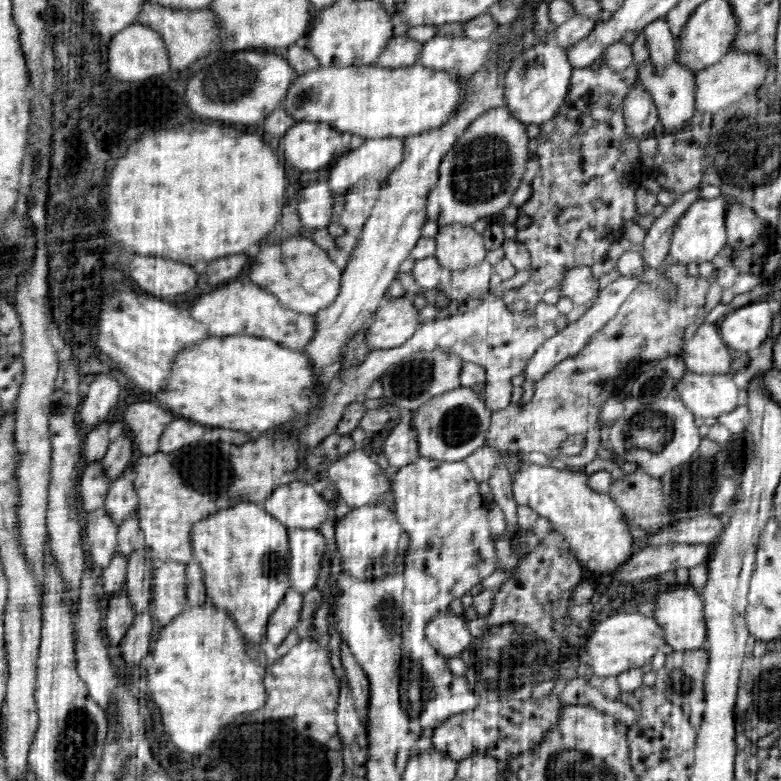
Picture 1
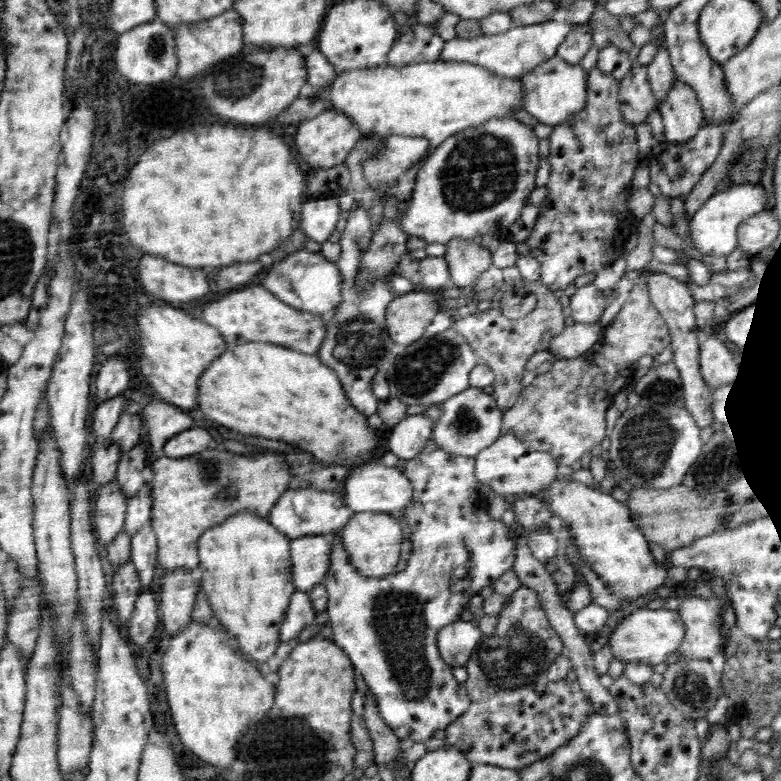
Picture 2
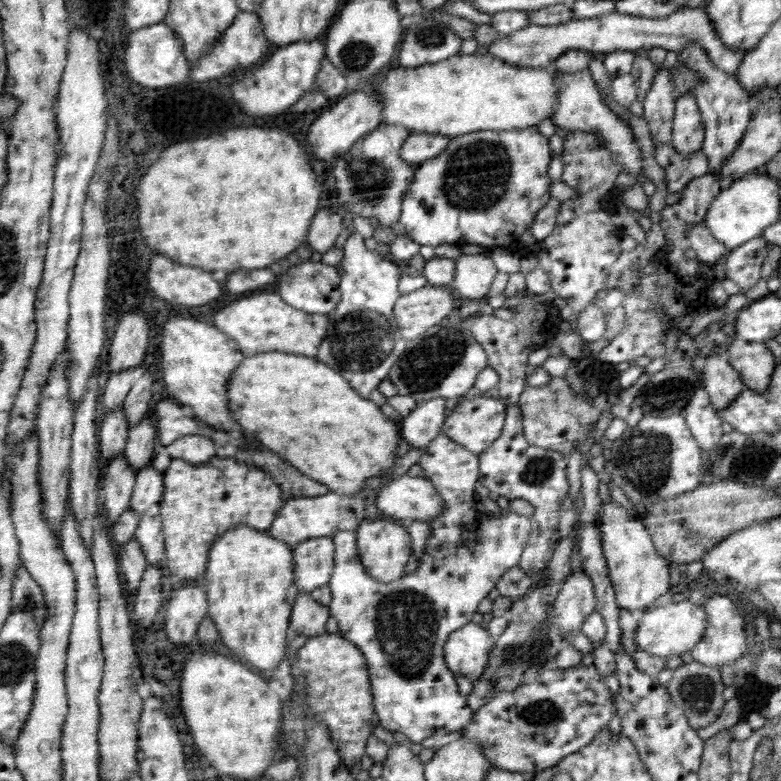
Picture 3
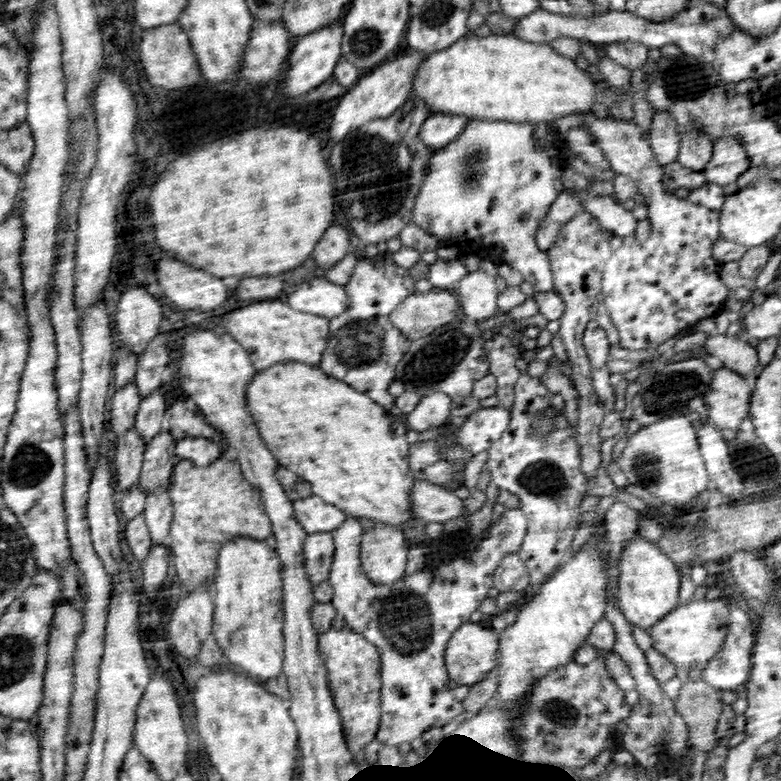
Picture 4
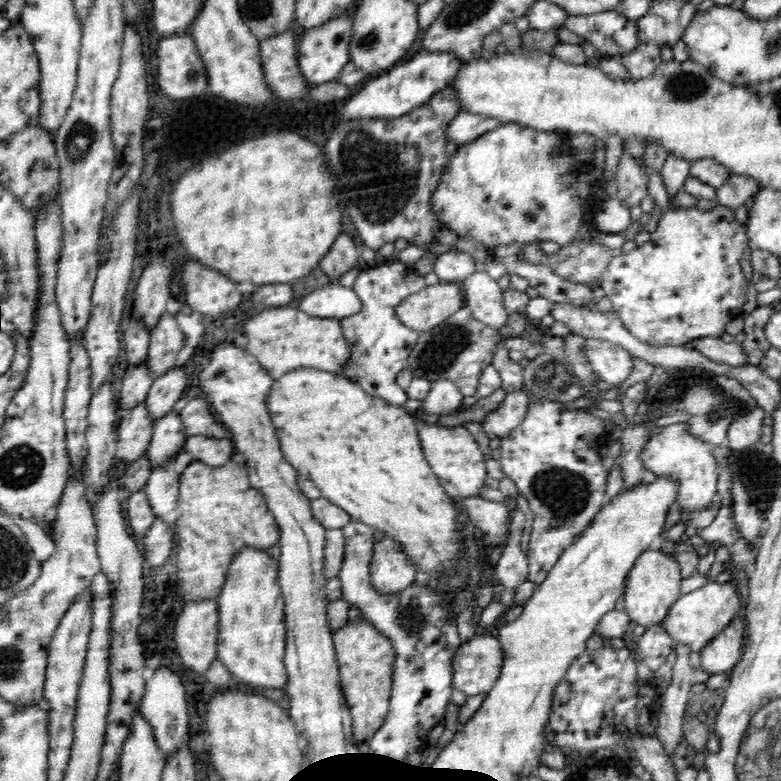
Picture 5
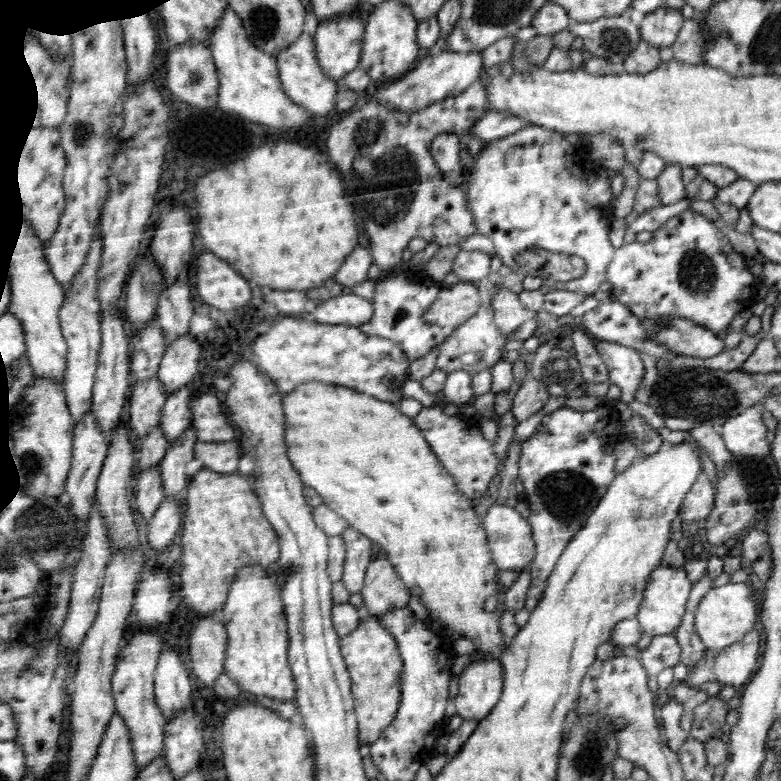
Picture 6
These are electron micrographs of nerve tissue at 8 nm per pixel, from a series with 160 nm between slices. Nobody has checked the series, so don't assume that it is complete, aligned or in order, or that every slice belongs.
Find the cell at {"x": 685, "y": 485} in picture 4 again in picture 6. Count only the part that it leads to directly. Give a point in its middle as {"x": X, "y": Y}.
{"x": 701, "y": 503}

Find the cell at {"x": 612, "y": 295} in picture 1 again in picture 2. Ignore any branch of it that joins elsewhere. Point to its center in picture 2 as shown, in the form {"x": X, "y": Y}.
{"x": 575, "y": 340}

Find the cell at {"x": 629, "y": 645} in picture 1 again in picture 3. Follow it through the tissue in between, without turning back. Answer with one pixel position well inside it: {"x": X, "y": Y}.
{"x": 672, "y": 629}

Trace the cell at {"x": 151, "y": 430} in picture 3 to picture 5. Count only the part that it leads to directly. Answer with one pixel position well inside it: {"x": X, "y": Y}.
{"x": 167, "y": 390}

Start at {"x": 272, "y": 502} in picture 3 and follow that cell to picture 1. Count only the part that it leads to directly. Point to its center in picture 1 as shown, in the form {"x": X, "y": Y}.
{"x": 178, "y": 489}

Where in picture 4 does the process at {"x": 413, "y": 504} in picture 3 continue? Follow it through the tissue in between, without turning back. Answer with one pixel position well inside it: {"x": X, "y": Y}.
{"x": 431, "y": 504}

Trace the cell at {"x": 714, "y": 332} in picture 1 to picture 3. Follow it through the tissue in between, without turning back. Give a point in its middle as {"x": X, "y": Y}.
{"x": 721, "y": 382}

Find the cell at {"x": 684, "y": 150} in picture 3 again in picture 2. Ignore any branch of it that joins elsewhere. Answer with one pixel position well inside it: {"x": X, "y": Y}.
{"x": 681, "y": 111}

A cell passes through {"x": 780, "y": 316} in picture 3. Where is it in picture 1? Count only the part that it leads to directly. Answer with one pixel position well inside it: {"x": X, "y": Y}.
{"x": 747, "y": 328}

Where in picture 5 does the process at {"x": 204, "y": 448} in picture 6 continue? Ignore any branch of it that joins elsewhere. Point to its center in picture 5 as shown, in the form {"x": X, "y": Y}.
{"x": 215, "y": 452}

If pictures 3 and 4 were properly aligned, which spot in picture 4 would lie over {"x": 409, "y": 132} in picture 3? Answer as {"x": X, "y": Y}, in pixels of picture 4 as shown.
{"x": 408, "y": 120}

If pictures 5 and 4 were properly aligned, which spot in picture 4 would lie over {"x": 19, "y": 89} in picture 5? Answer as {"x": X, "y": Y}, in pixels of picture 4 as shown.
{"x": 13, "y": 83}

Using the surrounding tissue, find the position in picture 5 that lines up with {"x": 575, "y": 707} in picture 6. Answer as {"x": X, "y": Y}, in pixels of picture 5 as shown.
{"x": 571, "y": 693}

